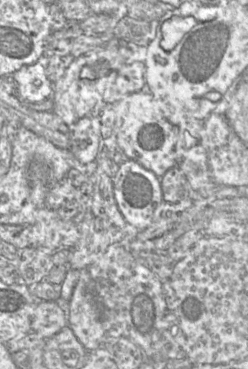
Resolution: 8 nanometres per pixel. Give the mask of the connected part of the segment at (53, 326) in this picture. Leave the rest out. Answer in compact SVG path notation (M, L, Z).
M36 301L31 332L48 340L67 326L65 313L55 301Z

